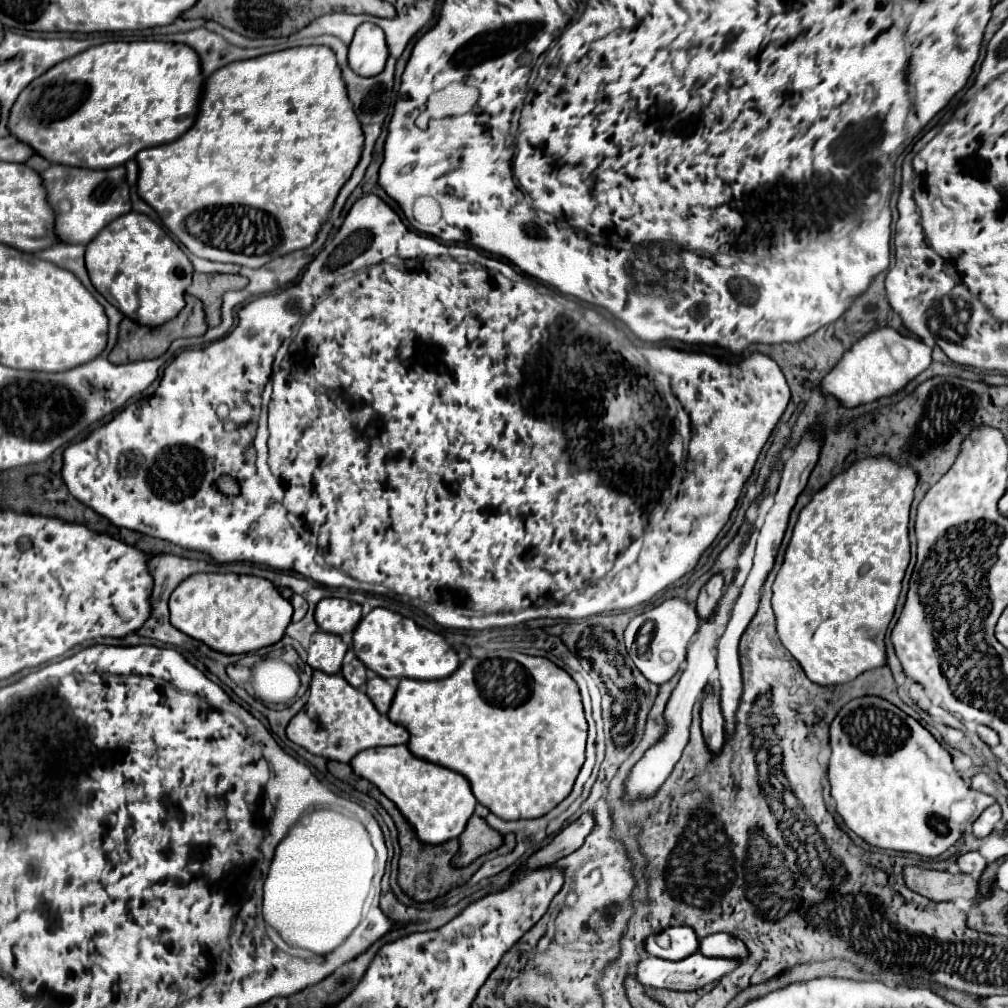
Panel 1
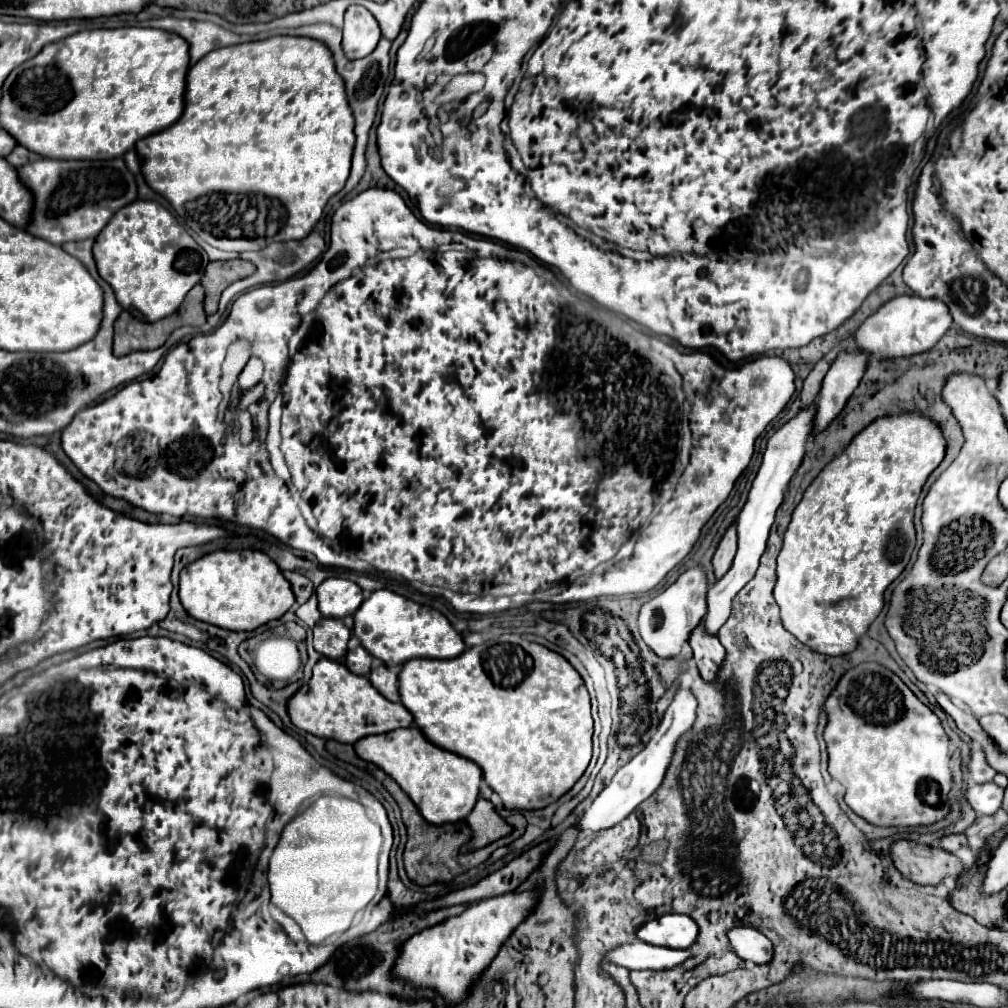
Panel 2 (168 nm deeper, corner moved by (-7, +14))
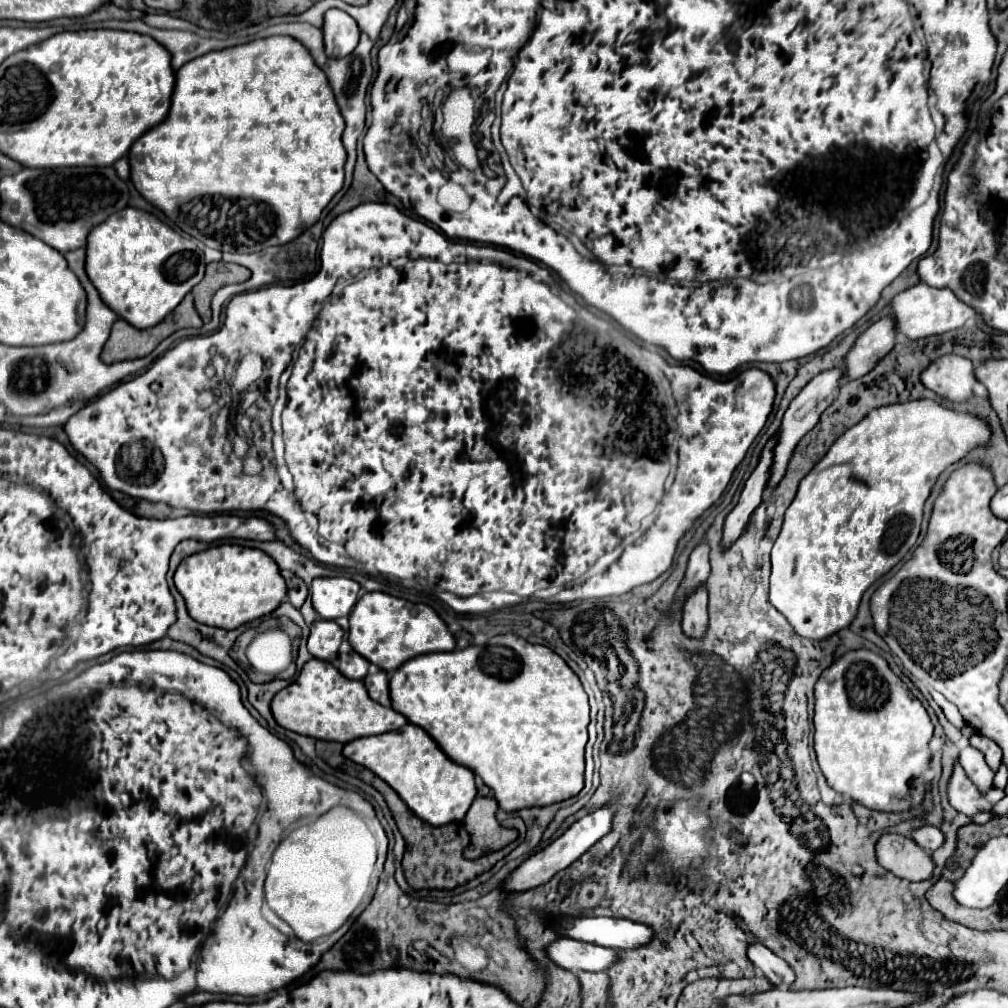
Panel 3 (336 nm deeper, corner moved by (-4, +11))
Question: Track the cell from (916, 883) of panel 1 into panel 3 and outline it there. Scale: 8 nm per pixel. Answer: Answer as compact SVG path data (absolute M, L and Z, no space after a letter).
M883 834L875 844L875 856L891 874L911 882L931 878L935 868L931 856L925 854L911 838L901 834Z

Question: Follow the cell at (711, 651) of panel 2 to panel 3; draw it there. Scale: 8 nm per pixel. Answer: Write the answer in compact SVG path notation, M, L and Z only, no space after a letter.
M695 588L683 604L683 632L693 638L701 638L707 628L707 590Z

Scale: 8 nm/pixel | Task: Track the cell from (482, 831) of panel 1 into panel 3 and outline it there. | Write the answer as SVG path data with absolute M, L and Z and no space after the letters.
M477 796L465 816L465 828L471 834L473 846L481 848L483 852L495 852L505 848L517 838L517 830L509 830L499 826L497 818L497 800Z

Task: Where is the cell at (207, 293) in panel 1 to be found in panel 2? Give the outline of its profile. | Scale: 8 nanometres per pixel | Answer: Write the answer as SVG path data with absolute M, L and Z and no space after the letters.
M232 259L232 261L212 261L206 267L206 273L202 277L202 287L206 289L206 301L204 301L204 309L208 315L216 313L218 309L218 299L220 293L234 283L236 279L248 277L254 273L254 265L250 261L242 261L242 259Z

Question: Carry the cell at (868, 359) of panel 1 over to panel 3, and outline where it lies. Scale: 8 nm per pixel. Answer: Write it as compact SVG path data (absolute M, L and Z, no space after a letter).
M917 284L897 294L893 298L893 314L897 318L899 334L911 340L933 336L933 334L945 334L949 330L961 328L967 320L977 318L977 312L973 312L969 304L961 304L961 300L957 300L957 296L949 292L949 288L933 288L929 284Z

